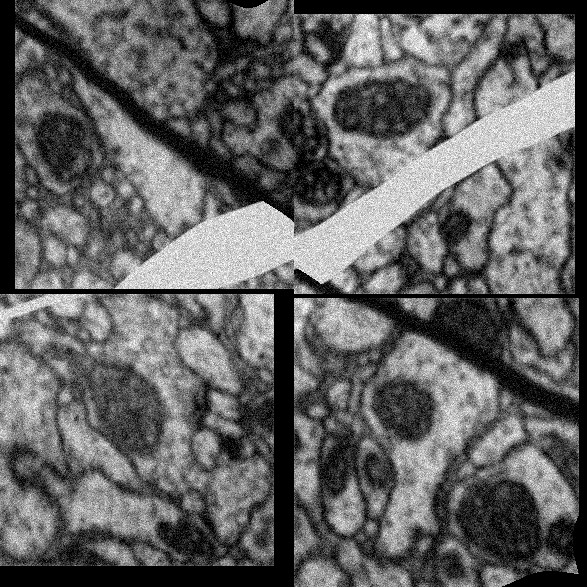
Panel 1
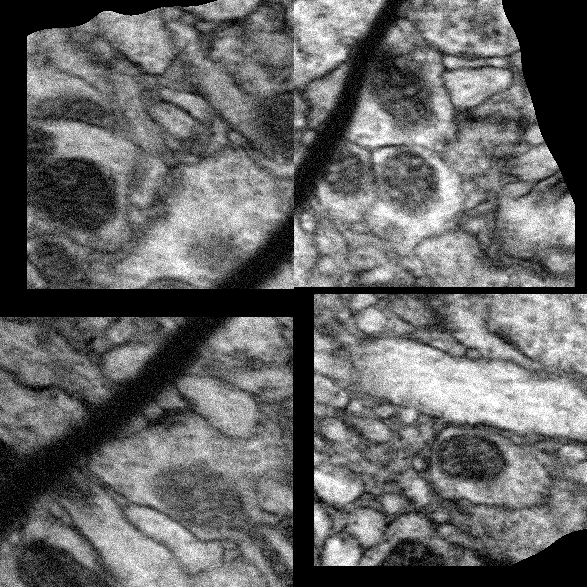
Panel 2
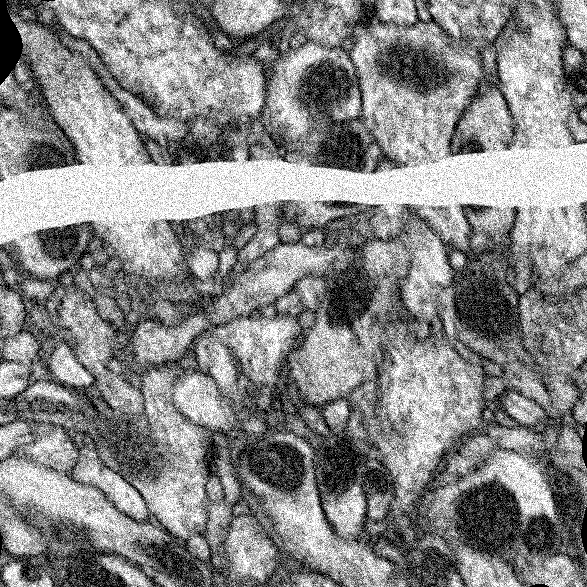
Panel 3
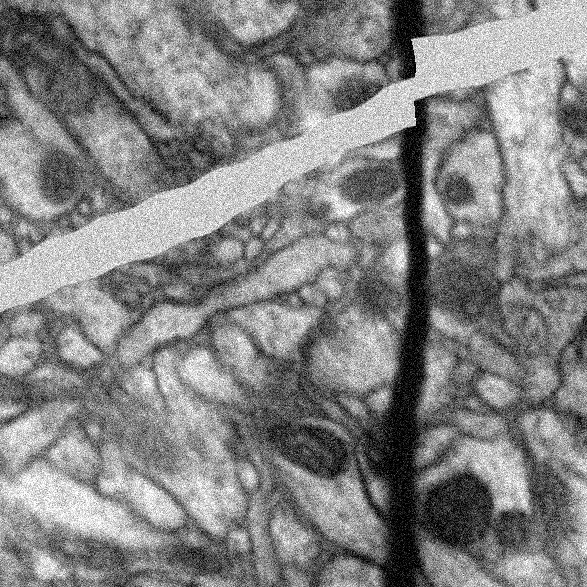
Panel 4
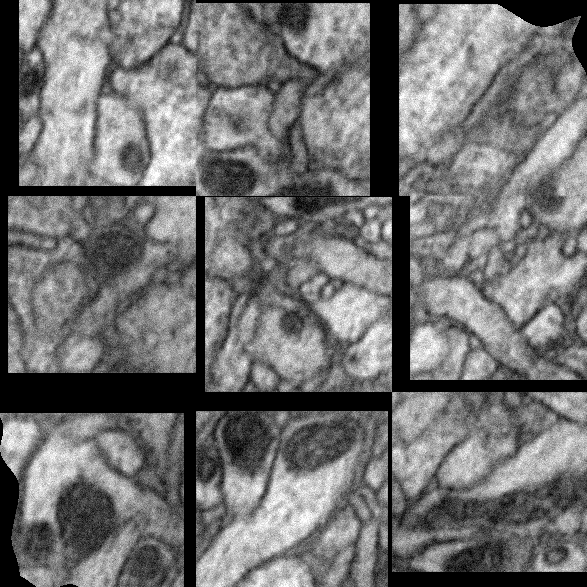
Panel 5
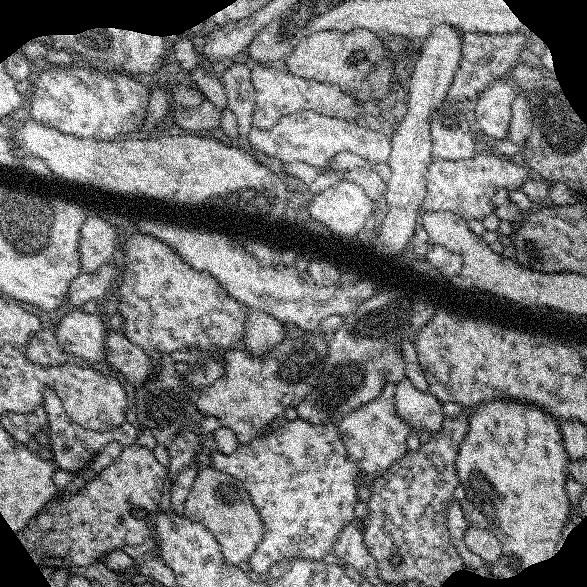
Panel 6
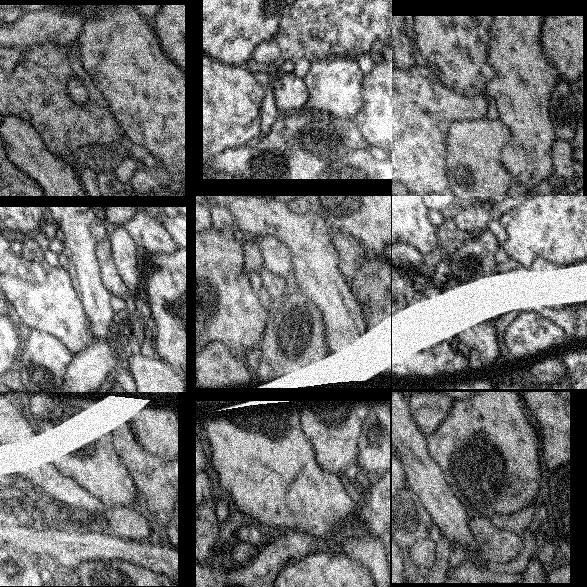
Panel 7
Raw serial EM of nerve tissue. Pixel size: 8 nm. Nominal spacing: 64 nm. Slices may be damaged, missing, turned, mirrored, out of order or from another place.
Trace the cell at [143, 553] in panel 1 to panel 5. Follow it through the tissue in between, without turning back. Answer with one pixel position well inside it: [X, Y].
[404, 544]

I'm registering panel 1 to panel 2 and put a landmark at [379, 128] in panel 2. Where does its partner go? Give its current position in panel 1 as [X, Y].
[349, 142]

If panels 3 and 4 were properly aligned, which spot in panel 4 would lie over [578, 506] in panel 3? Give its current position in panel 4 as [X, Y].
[557, 500]

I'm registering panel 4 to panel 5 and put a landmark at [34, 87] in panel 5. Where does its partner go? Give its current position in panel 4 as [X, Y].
[568, 124]

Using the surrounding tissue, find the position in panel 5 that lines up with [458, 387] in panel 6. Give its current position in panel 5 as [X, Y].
[326, 105]

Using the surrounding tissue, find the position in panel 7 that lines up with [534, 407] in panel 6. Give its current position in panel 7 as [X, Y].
[169, 47]

